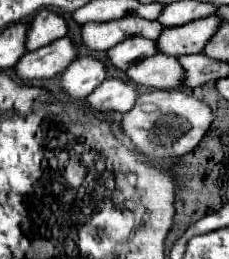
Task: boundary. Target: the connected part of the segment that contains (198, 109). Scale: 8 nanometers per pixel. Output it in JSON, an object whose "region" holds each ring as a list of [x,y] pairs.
{"region":[[[148,90],[136,98],[132,110],[122,114],[120,128],[132,140],[138,154],[148,160],[184,156],[196,148],[212,122],[212,110],[194,96],[180,90]]]}

